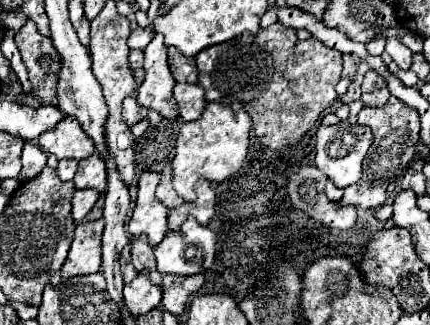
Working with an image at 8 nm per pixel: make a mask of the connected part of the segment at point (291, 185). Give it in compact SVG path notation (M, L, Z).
M304 166L288 180L286 190L288 190L288 196L290 196L292 204L296 208L300 208L302 212L306 212L312 220L316 220L316 222L320 222L324 226L330 226L330 228L340 228L340 230L354 228L356 218L358 218L356 208L346 208L346 206L340 206L338 202L328 200L326 194L324 194L326 182L328 182L328 176L324 172L320 172L316 166Z

